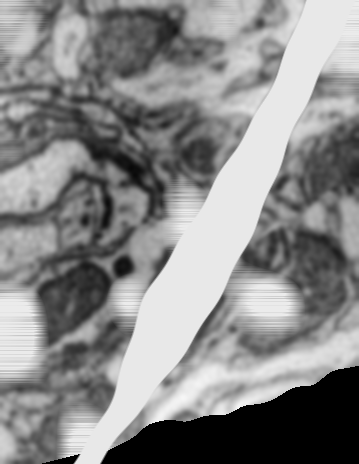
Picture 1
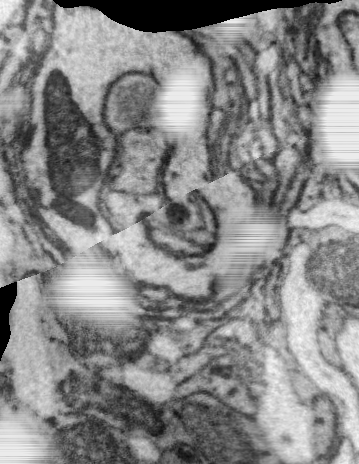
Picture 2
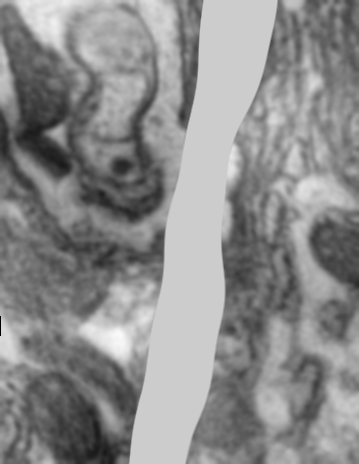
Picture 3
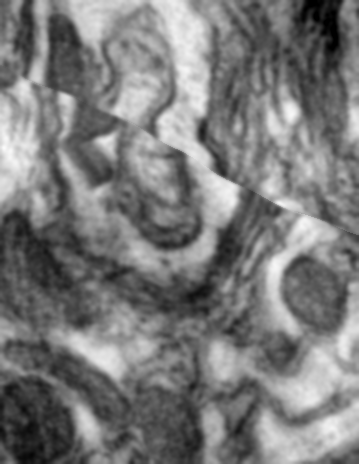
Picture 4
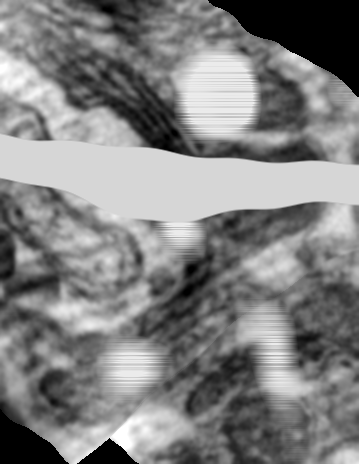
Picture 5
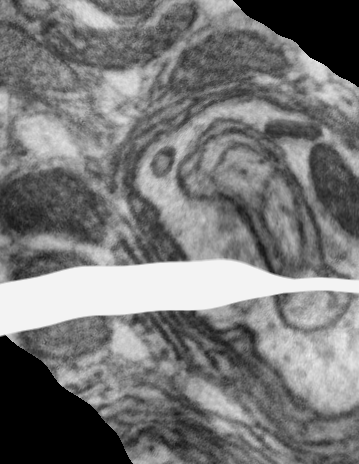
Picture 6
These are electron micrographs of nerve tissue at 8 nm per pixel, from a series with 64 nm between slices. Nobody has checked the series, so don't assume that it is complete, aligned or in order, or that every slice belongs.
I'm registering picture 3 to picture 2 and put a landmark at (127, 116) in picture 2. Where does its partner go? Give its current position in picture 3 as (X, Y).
(108, 52)

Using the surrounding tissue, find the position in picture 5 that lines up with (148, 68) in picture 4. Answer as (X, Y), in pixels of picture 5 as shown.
(2, 120)

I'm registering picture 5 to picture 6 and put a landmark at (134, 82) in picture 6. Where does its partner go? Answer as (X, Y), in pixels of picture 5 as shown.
(242, 335)

